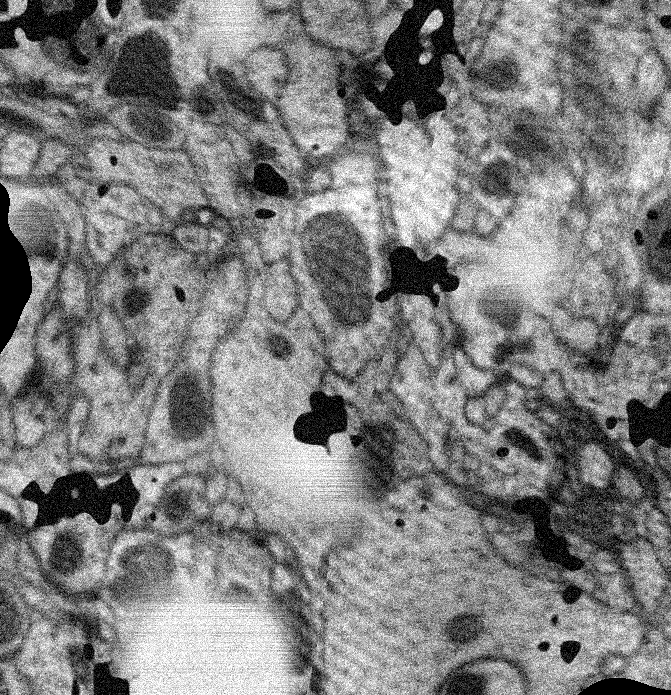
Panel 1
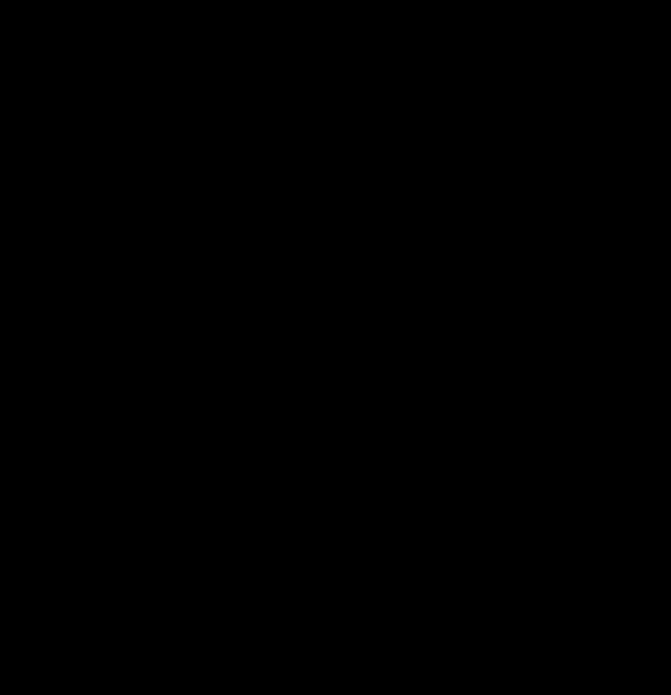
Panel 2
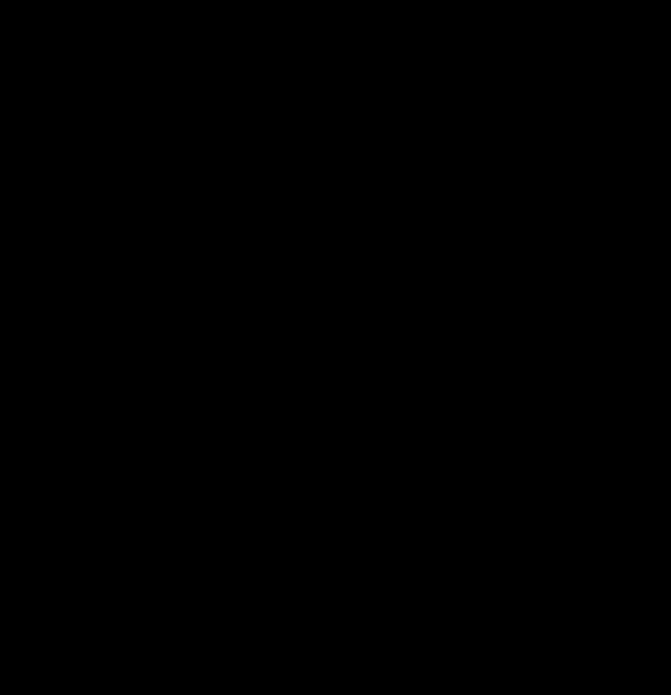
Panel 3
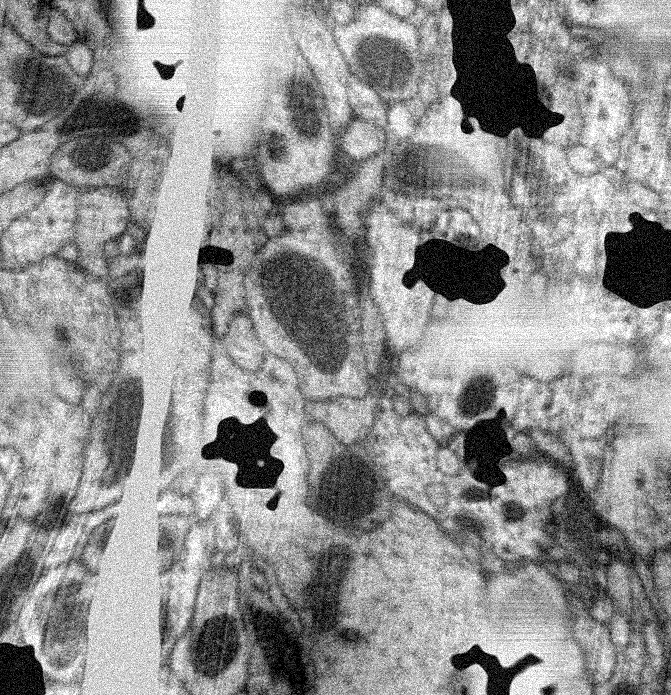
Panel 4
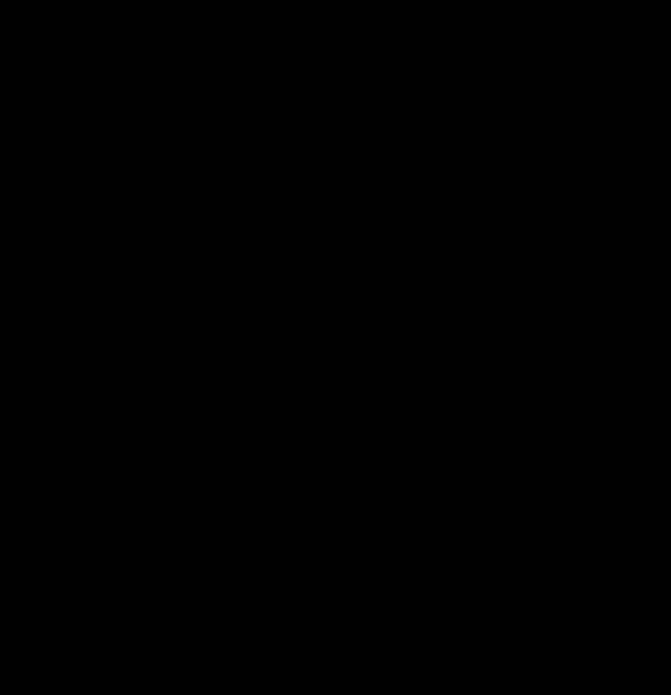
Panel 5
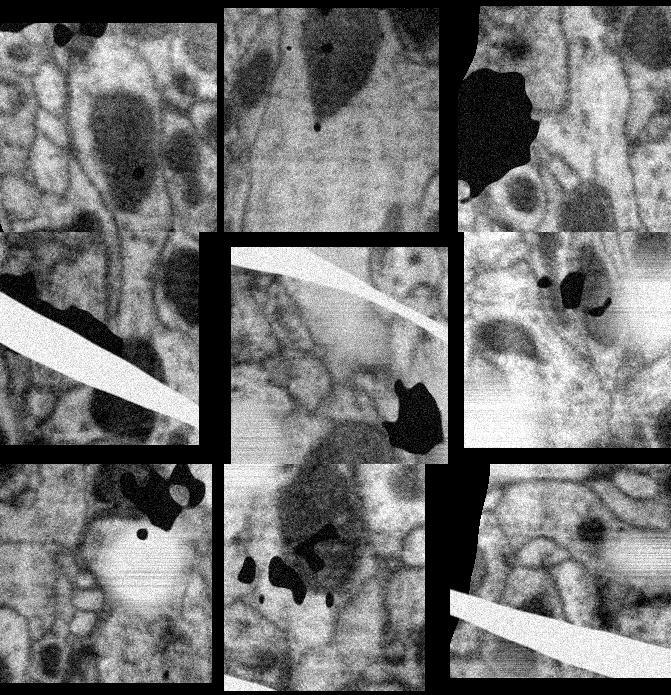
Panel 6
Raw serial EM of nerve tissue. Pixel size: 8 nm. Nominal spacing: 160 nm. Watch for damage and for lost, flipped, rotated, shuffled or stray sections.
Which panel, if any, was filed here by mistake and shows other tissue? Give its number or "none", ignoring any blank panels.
none

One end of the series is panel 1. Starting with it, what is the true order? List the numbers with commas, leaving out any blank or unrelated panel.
1, 4, 6

